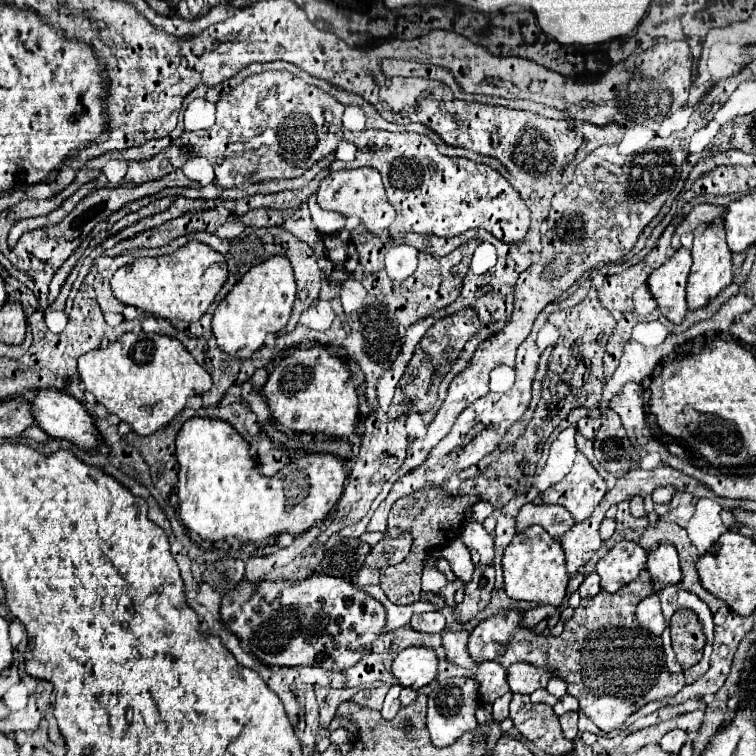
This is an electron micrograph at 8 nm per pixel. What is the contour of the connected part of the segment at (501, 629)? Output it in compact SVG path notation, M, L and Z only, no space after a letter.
M642 570L636 580L632 580L630 584L626 584L624 588L620 588L614 594L600 590L594 598L584 598L580 602L580 606L574 610L574 616L566 622L560 638L536 636L528 628L520 628L518 626L520 614L514 610L506 610L504 614L498 614L498 616L492 616L492 618L480 622L470 632L468 654L476 664L486 662L486 660L494 660L494 662L502 664L504 668L508 668L514 662L528 662L532 666L550 670L554 676L562 678L568 684L566 692L580 700L580 710L586 716L590 716L592 722L596 722L604 732L616 730L622 726L622 722L630 714L634 714L644 704L648 704L652 700L660 700L664 696L674 696L680 688L686 686L682 672L678 672L678 674L668 672L666 656L662 652L662 638L652 636L650 632L638 630L640 626L634 622L636 604L640 600L644 600L644 596L648 596L648 592L652 592L652 584L650 584L648 572Z

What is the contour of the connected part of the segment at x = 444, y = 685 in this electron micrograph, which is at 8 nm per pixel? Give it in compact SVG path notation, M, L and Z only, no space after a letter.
M448 678L438 682L438 688L428 694L428 732L432 744L438 748L454 744L464 732L472 732L478 722L474 718L476 708L480 706L480 696L476 690L476 682L472 678Z

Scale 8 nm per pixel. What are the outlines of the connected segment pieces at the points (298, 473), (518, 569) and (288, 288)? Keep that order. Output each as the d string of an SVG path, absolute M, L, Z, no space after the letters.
M190 418L178 432L176 458L180 462L176 494L180 498L180 518L184 526L196 532L202 540L228 540L236 538L242 542L258 542L268 536L282 532L302 534L308 528L322 522L328 510L340 500L346 480L344 460L334 454L308 454L292 460L272 478L262 476L256 470L254 458L250 456L248 442L228 422L218 418Z
M532 526L524 532L518 532L510 546L504 550L502 558L504 568L504 590L512 600L524 600L534 604L562 604L566 586L568 586L568 572L566 572L566 558L560 542L554 540L544 528Z
M276 254L262 264L252 266L214 310L212 330L218 340L218 348L236 358L250 358L264 344L268 334L280 332L288 324L294 298L296 280L286 256Z

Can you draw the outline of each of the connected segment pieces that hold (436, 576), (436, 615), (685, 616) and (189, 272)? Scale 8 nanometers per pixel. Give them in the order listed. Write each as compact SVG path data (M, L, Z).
M424 568L422 570L422 592L434 592L446 586L446 578L436 568Z
M426 612L426 614L414 614L410 620L410 626L416 628L416 632L428 632L436 634L444 630L444 616L440 612Z
M680 608L671 618L670 630L672 647L682 668L686 670L698 664L702 658L702 648L706 644L698 616L688 608Z
M192 240L172 254L158 258L138 258L132 264L118 268L110 280L110 288L122 304L134 306L144 314L166 318L170 322L196 322L202 318L214 296L220 292L226 276L228 268L224 254Z

